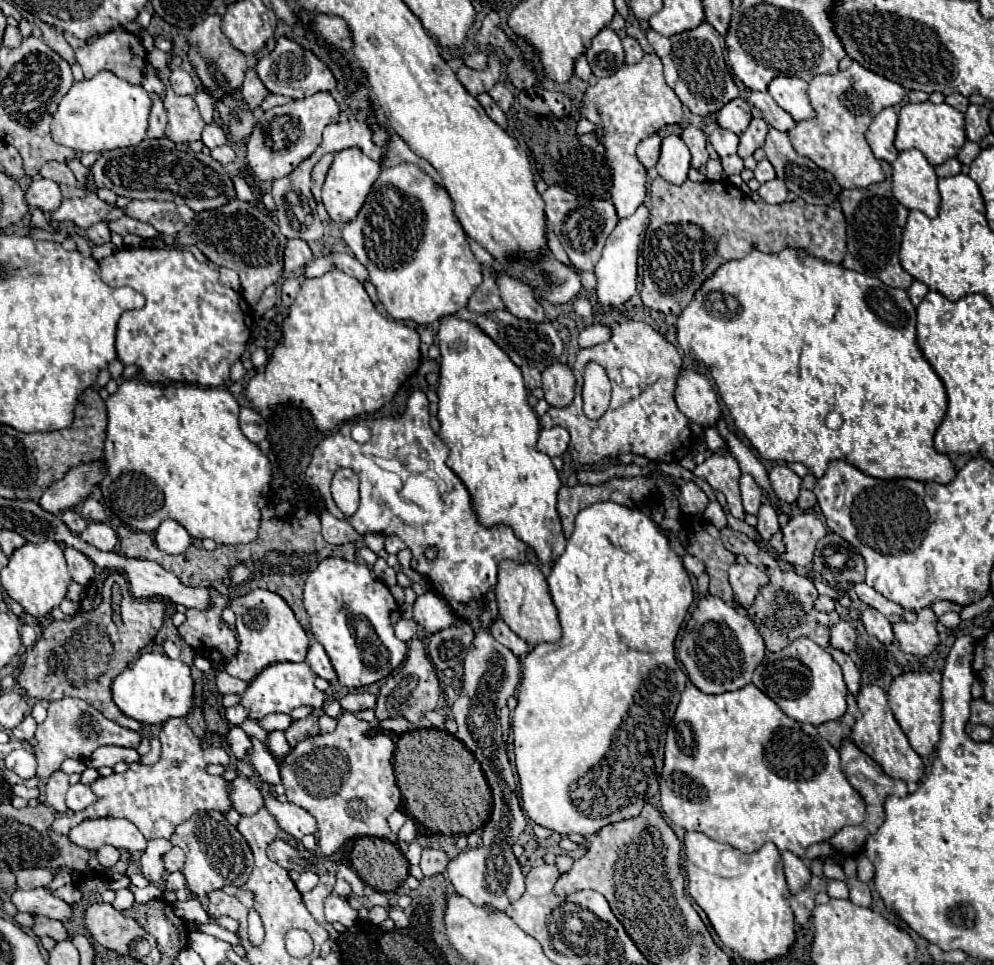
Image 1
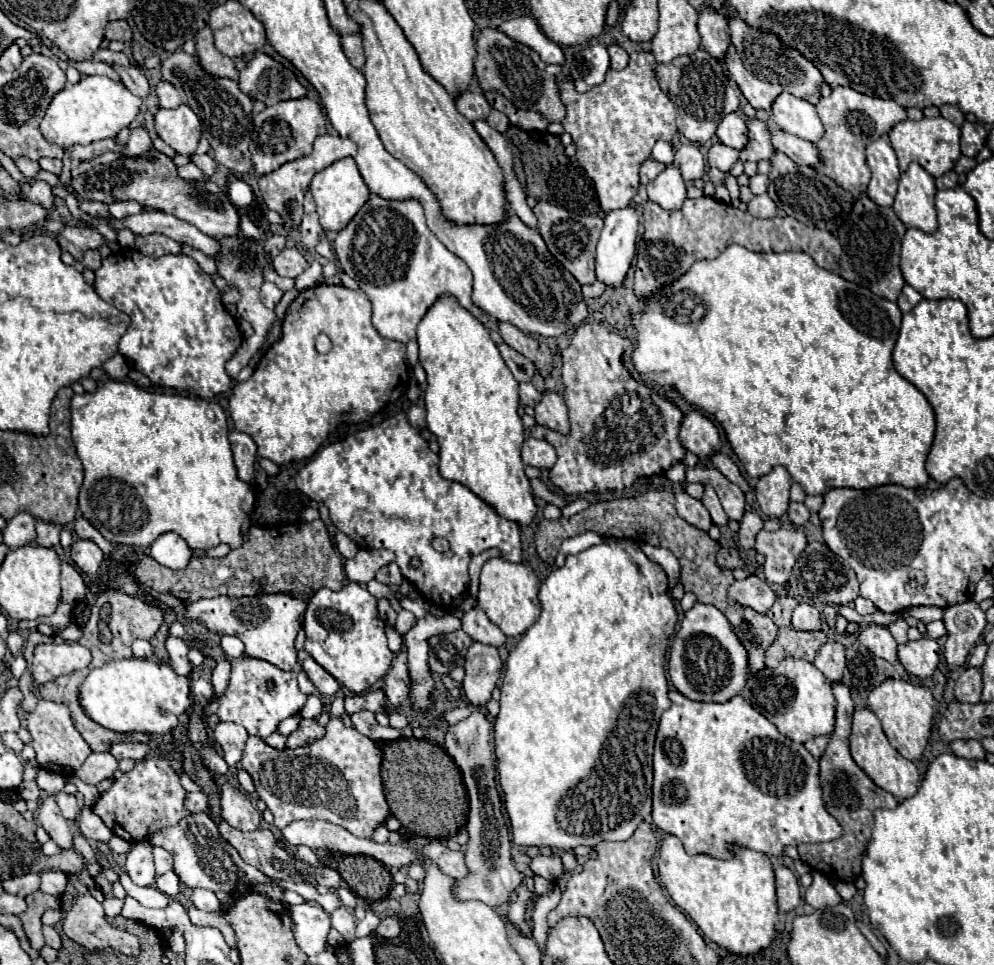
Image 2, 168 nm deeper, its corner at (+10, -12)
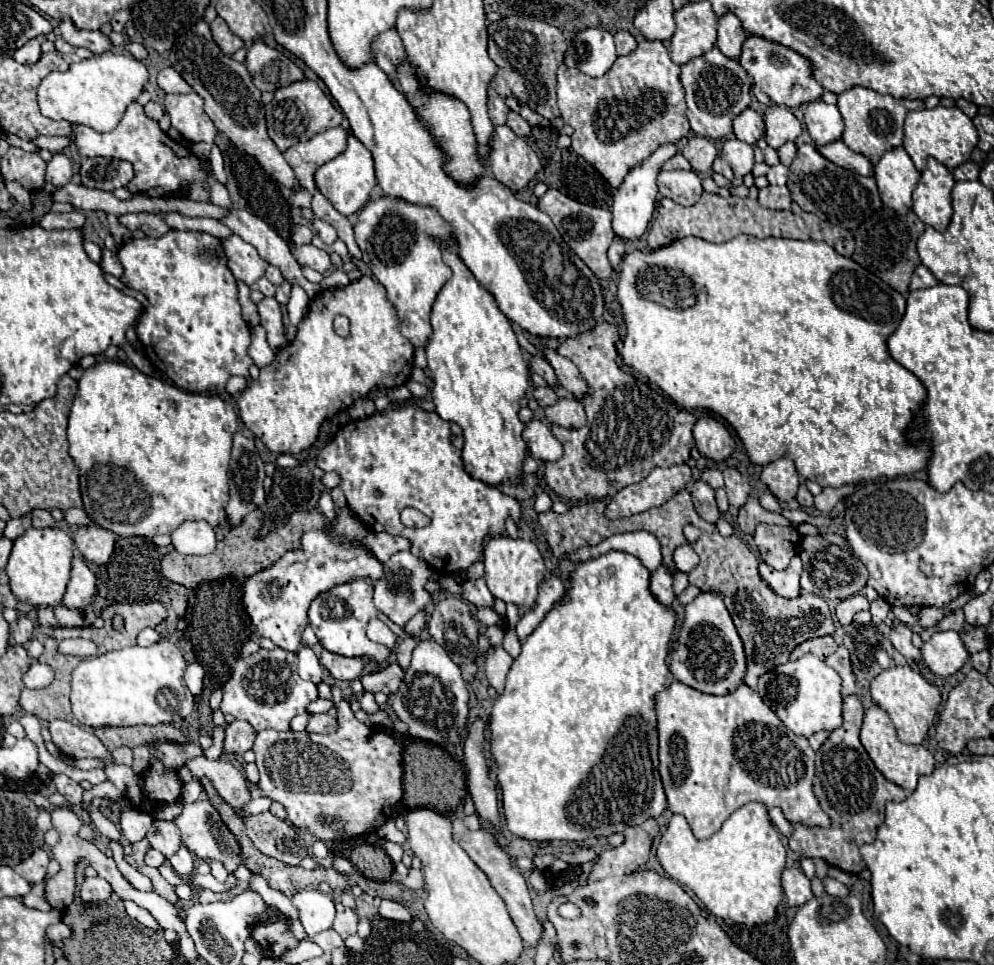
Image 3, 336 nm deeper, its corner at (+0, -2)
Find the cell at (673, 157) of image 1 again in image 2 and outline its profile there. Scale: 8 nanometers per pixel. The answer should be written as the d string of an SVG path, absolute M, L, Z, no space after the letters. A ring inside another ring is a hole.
M672 164L666 166L666 170L660 172L656 180L652 180L646 186L646 190L648 190L648 198L658 206L662 206L664 210L682 208L686 200L686 184L680 176L680 170Z

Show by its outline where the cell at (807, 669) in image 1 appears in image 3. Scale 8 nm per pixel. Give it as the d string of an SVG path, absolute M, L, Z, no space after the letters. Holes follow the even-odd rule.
M804 654L794 662L786 662L766 672L758 682L760 698L776 712L776 716L794 734L810 738L820 730L834 730L842 724L842 694L840 676L824 660Z

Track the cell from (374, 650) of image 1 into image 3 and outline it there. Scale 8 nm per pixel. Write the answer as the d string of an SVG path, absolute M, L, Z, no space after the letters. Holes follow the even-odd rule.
M350 580L350 582L344 582L340 586L334 586L332 590L326 590L322 592L320 596L316 596L310 604L310 612L308 612L308 618L310 618L310 626L314 630L314 634L318 636L320 644L328 650L328 652L334 652L334 654L340 654L340 656L348 656L348 658L366 658L366 660L374 660L376 664L382 664L390 658L392 650L386 648L386 646L380 646L380 644L374 644L366 638L366 624L372 620L372 618L380 618L394 634L402 634L404 630L400 626L396 626L394 622L390 622L372 602L372 594L374 594L374 586L368 582L368 580Z

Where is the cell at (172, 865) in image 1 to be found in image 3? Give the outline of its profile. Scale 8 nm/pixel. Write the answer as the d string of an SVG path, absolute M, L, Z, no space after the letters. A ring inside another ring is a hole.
M156 820L150 826L146 838L150 840L152 848L162 852L166 858L172 858L180 848L180 830L174 826L174 822Z

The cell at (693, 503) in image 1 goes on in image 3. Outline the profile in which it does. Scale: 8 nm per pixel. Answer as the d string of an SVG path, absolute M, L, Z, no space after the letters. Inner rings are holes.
M702 480L694 482L690 494L692 494L694 510L698 512L700 518L704 518L706 522L716 522L720 518L718 506L716 506L716 500L714 500L714 490L706 482L702 482Z

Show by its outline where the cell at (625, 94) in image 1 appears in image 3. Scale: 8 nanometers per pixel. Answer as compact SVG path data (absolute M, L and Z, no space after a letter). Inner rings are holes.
M640 40L634 54L616 58L614 66L600 78L592 78L578 68L562 64L558 68L558 108L564 122L574 128L572 150L590 162L612 188L618 188L626 174L634 166L640 166L660 144L666 140L680 140L690 132L678 64L670 60L668 48L660 40Z

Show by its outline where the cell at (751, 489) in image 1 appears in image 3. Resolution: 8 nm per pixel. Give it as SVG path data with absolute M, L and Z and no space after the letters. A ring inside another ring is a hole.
M724 468L722 474L724 474L724 480L726 480L728 502L736 508L742 508L748 500L748 494L750 494L748 480L736 468Z

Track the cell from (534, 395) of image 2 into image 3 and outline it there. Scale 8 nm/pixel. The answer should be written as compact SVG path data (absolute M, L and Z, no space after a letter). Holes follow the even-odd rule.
M544 386L544 388L534 388L534 398L538 400L538 404L540 404L542 408L546 408L546 406L550 406L550 404L554 404L554 402L558 400L556 392L554 392L550 386Z

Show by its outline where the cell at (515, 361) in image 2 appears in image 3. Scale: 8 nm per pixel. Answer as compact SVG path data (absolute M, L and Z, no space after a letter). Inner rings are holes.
M532 356L532 360L530 360L530 370L536 372L536 374L540 374L540 376L544 376L546 382L548 382L550 386L556 384L556 374L554 374L552 366L550 366L544 358L540 358L540 356Z

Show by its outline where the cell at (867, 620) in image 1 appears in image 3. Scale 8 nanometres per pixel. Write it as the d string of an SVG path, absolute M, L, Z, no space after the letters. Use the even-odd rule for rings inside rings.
M898 624L898 626L894 626L892 628L892 632L890 632L890 642L894 644L894 648L904 656L904 658L908 658L908 660L920 660L920 650L918 648L914 648L914 644L912 644L912 630L906 626L906 624Z

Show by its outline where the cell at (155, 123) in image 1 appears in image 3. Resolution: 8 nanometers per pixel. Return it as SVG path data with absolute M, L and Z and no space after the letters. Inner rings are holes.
M60 22L60 34L62 38L72 44L72 46L84 46L88 48L92 54L102 54L102 52L110 52L114 48L114 44L110 42L108 36L104 36L102 32L86 32L86 30L74 30L74 26L70 26L70 22Z

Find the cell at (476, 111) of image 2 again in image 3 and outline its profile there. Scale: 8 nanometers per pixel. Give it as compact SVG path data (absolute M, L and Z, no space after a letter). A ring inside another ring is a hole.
M494 90L488 92L488 114L490 114L490 120L494 124L504 124L506 122L508 106L504 104L504 98L500 94L496 94Z

